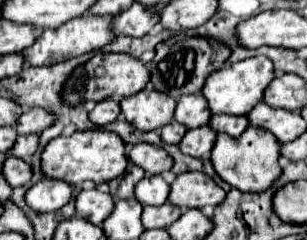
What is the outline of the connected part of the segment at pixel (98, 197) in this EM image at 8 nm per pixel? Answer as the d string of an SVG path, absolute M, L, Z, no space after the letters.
M82 190L76 196L76 218L88 220L92 224L102 224L110 210L114 210L114 198L110 198L110 192L100 190Z

